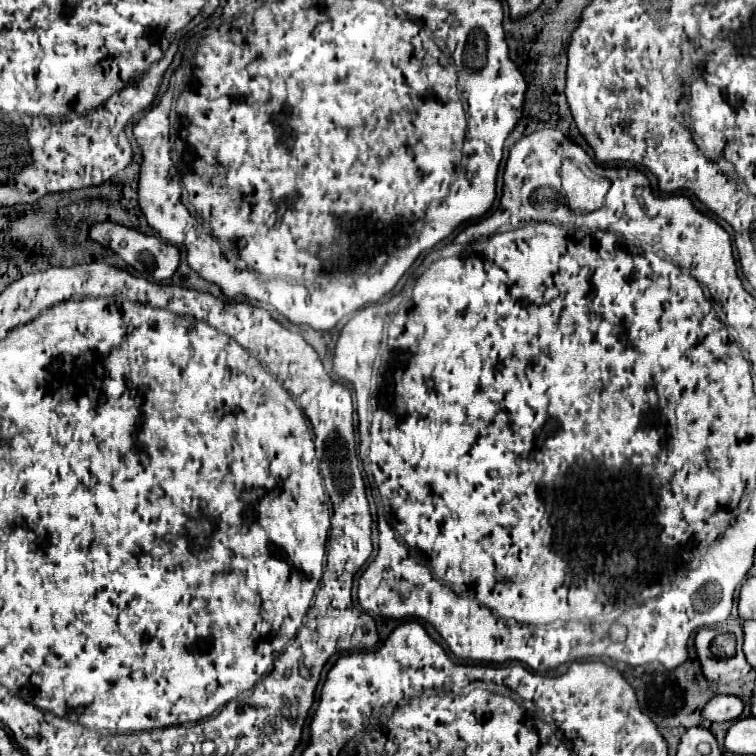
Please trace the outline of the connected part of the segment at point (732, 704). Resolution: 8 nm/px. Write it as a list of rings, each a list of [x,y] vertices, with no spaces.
[[[716,694],[702,710],[702,718],[708,722],[734,722],[744,710],[744,700],[734,694]]]

